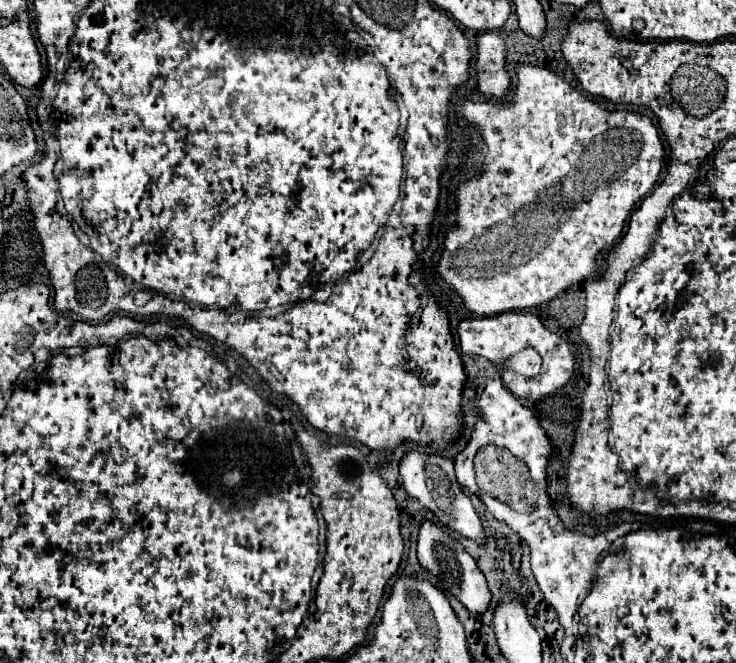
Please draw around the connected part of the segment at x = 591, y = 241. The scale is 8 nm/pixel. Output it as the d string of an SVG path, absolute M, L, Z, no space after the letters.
M519 66L517 68L517 90L513 94L513 102L507 102L505 106L497 108L497 104L487 102L465 102L463 116L479 126L479 132L483 140L487 142L487 158L485 158L485 172L481 178L471 178L469 182L461 184L457 190L459 208L457 208L457 228L451 230L445 238L445 252L441 256L437 272L445 282L449 282L455 292L463 298L463 304L469 312L475 312L479 316L493 316L507 310L523 310L523 308L537 308L545 302L551 302L559 296L559 292L567 290L573 282L585 282L589 276L599 274L601 266L597 264L597 256L601 252L607 252L619 238L625 226L625 220L629 218L635 202L639 202L659 180L659 174L665 164L665 150L661 136L657 128L653 126L649 116L633 114L627 110L613 110L609 112L595 100L587 100L581 92L573 90L561 76L553 74L547 68L539 66Z

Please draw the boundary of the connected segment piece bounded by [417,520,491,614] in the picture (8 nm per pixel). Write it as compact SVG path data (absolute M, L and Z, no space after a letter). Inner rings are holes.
M425 520L421 524L417 558L419 558L421 566L427 572L431 572L435 578L439 578L443 588L447 592L451 592L469 612L473 612L473 614L485 614L487 612L487 608L491 604L491 592L487 588L483 572L477 568L475 560L471 558L471 554L467 554L467 550L461 546L461 542L453 540L449 534L445 534L439 526L435 526L429 520Z

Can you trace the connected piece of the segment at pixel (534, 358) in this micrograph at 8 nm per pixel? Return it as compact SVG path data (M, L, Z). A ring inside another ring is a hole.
M523 348L505 362L499 362L497 368L509 368L513 372L519 372L523 376L537 376L541 370L541 356L535 348Z

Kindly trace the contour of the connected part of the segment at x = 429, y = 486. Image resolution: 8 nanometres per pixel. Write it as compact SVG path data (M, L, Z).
M407 452L407 456L401 460L399 466L405 490L409 492L411 498L419 500L423 508L431 510L441 524L445 524L449 530L457 532L463 538L469 538L477 544L485 544L487 542L487 534L485 528L481 524L479 514L475 512L469 496L465 496L465 492L461 490L457 478L455 478L455 470L453 470L453 460L439 456L439 454L425 454L425 452Z

